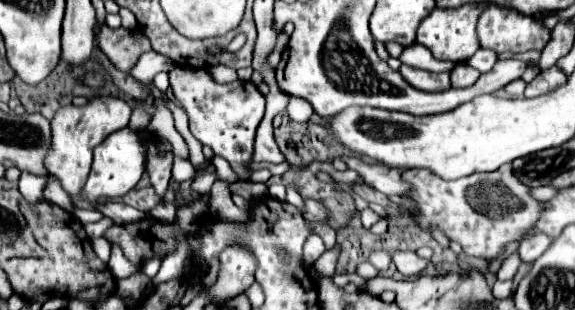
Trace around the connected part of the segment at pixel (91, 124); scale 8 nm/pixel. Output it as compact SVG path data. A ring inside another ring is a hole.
M94 97L82 107L62 107L52 119L52 147L46 155L46 167L50 175L56 175L64 187L74 197L80 197L80 191L88 179L92 165L92 151L104 137L110 133L128 127L130 105L118 97Z

